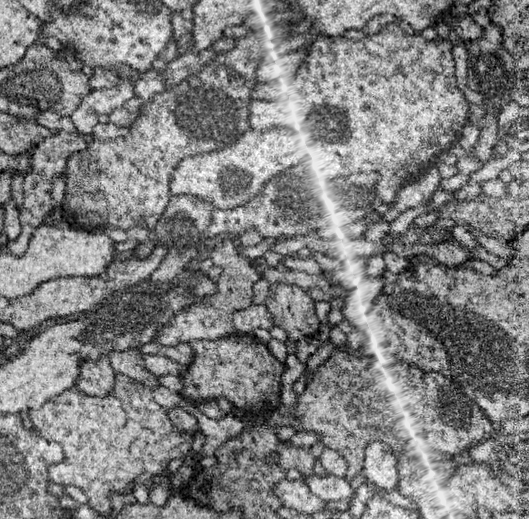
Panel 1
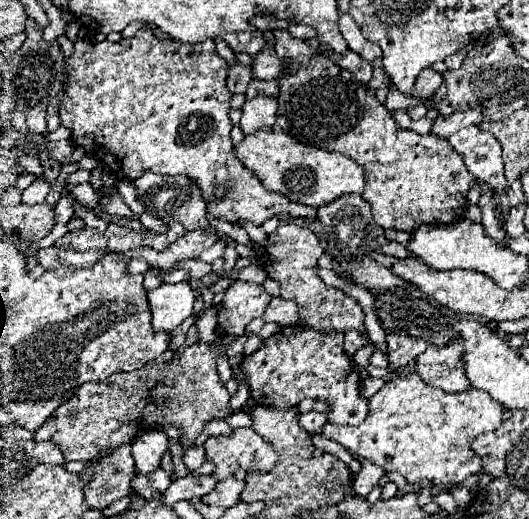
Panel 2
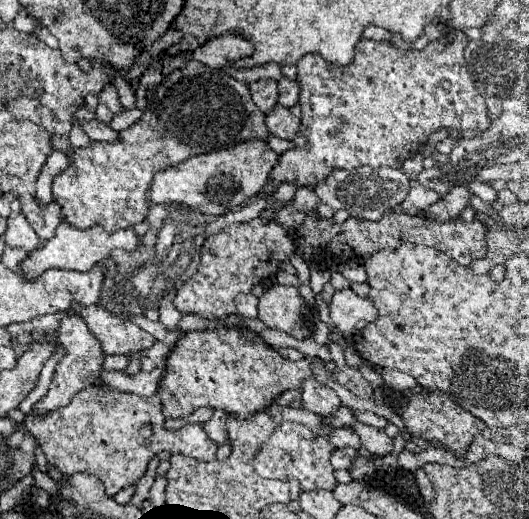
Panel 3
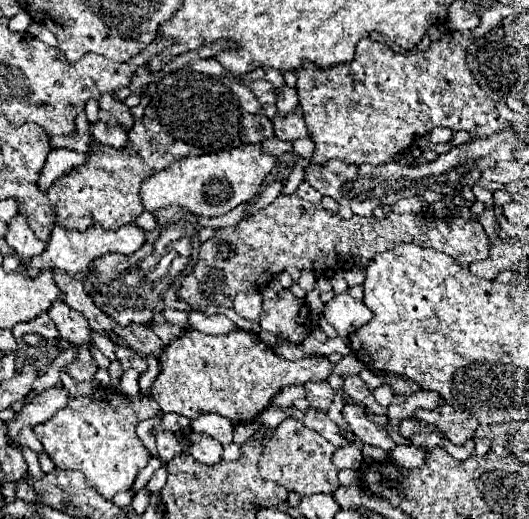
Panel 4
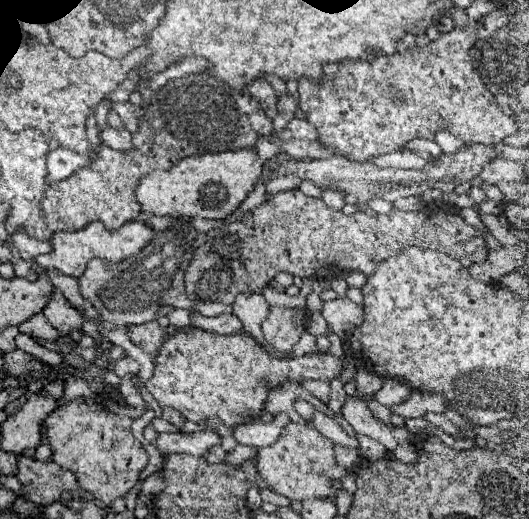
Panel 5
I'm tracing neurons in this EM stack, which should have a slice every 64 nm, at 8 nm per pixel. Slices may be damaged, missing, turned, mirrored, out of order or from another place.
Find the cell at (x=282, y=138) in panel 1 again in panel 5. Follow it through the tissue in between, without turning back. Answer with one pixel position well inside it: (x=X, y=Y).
(x=212, y=186)

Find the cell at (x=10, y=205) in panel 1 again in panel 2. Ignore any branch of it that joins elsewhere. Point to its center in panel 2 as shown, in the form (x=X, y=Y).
(x=514, y=223)

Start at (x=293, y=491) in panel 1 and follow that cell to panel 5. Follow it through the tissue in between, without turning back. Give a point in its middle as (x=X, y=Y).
(x=320, y=512)

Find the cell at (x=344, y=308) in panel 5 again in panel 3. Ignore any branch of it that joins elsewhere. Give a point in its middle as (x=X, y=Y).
(x=350, y=314)

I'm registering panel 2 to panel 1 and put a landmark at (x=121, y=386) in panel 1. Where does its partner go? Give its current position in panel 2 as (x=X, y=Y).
(x=409, y=380)

